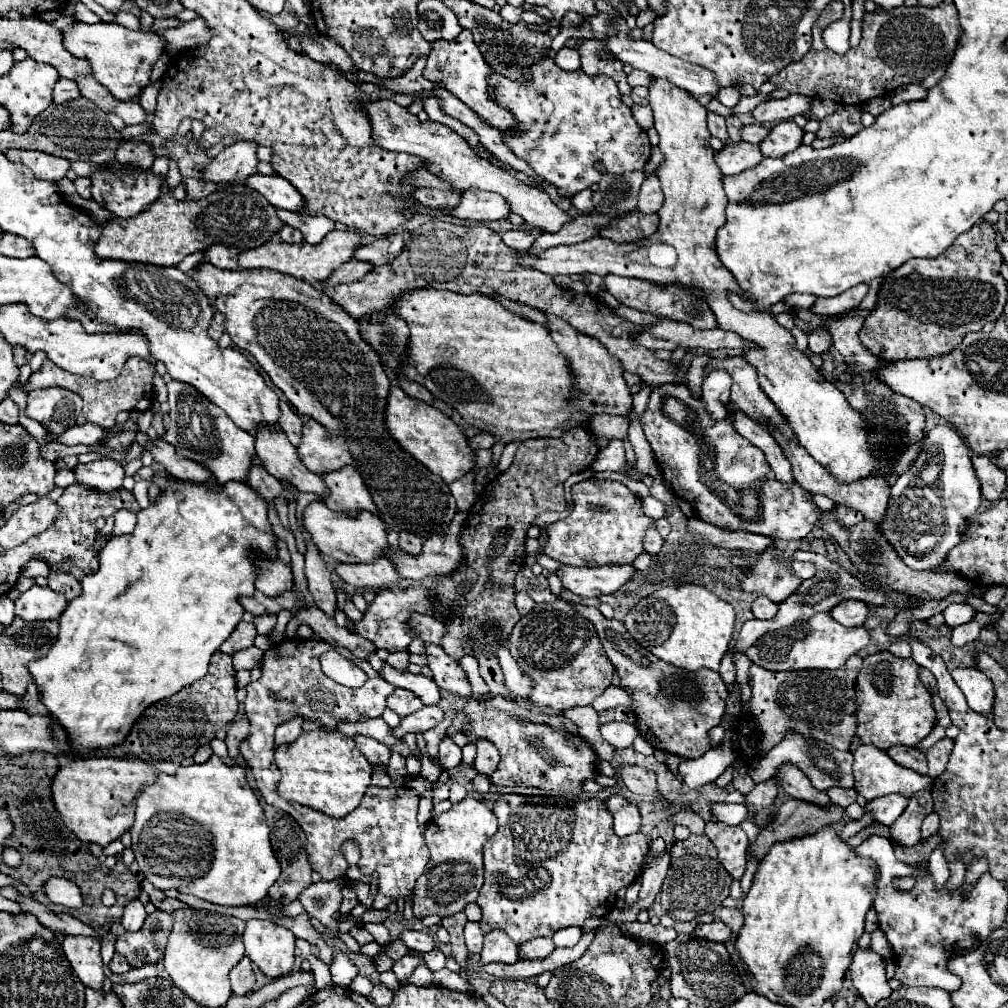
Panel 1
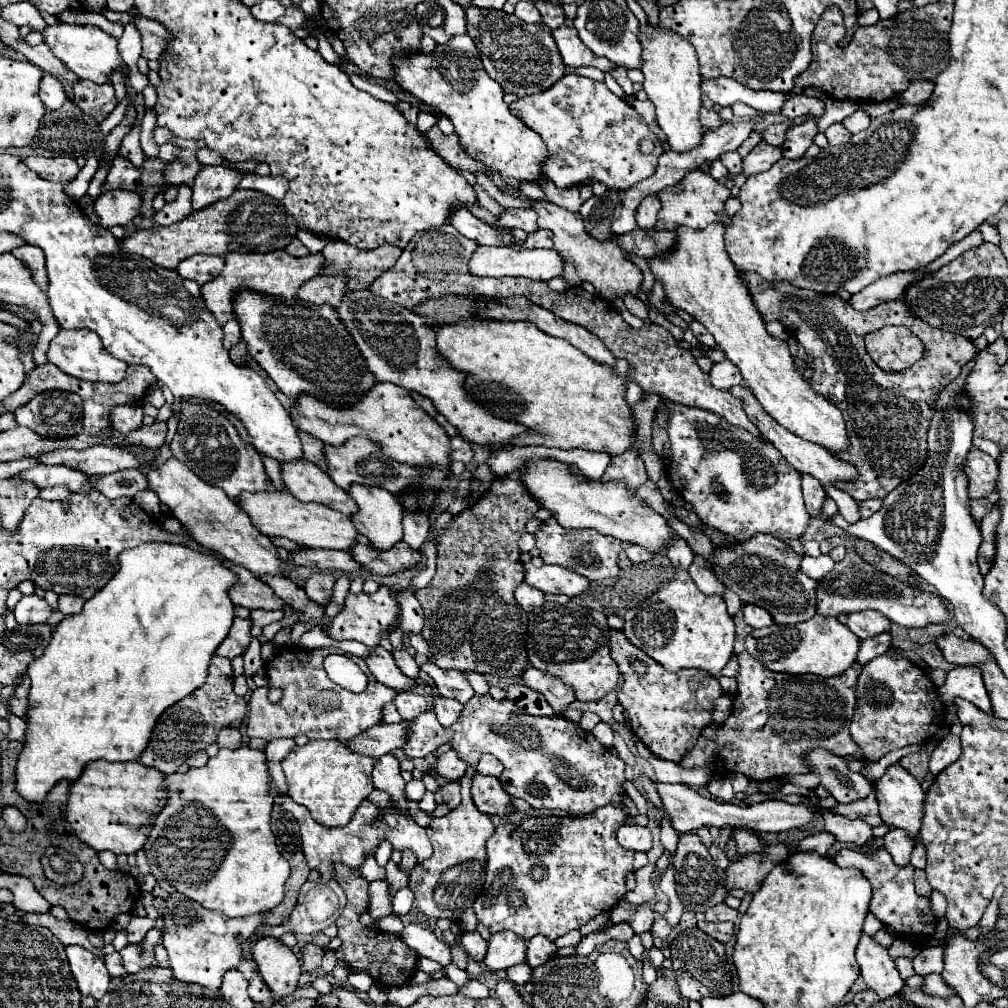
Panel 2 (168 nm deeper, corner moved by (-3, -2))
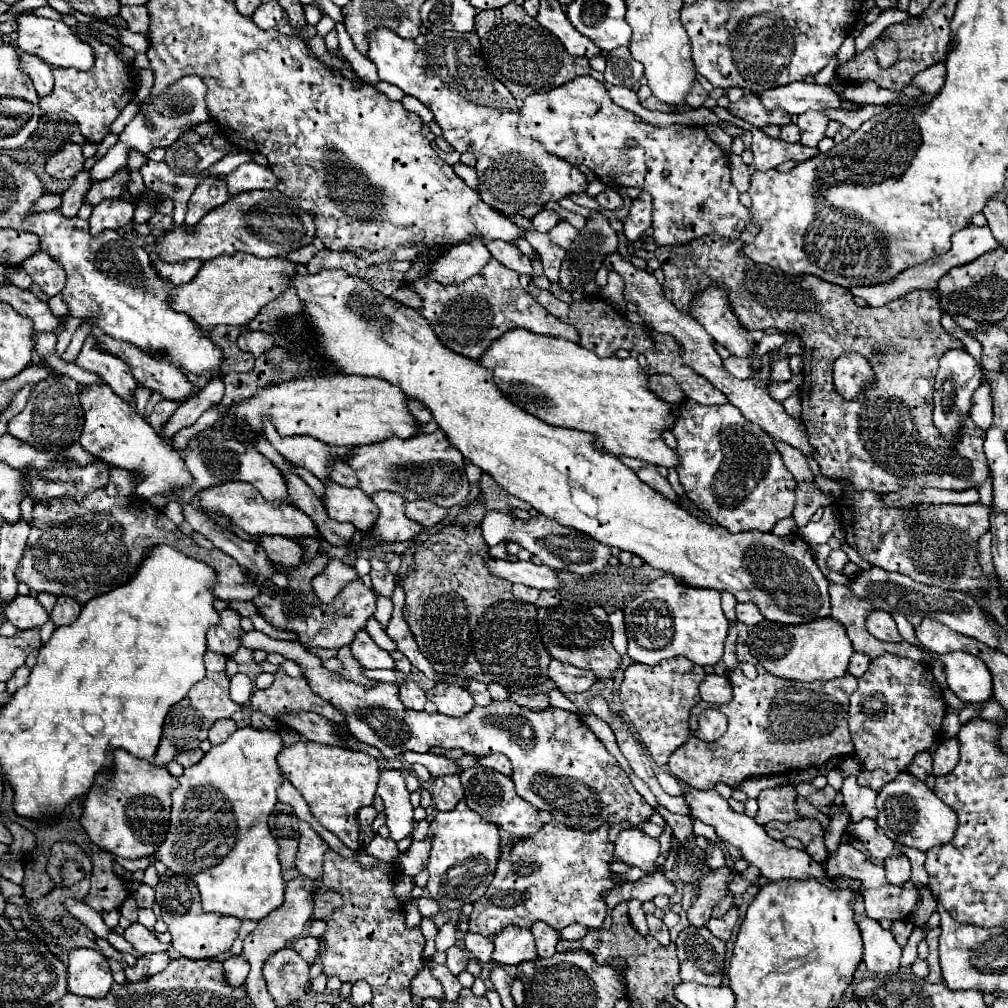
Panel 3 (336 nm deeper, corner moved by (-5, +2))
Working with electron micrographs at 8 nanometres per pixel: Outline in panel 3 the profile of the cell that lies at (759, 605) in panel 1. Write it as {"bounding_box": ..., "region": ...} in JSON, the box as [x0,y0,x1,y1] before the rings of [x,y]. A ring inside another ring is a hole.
{"bounding_box":[736,603,764,625],"region":[[[738,603],[736,605],[736,617],[740,623],[746,623],[746,625],[756,625],[764,619],[754,603]]]}

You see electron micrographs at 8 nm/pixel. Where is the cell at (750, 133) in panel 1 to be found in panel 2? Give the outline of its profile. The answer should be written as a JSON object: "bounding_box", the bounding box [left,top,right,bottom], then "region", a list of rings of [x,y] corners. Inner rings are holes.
{"bounding_box":[764,123,788,147],"region":[[[776,123],[776,125],[770,125],[766,131],[764,131],[764,139],[768,143],[774,143],[776,147],[780,147],[784,143],[784,135],[788,131],[788,123]]]}

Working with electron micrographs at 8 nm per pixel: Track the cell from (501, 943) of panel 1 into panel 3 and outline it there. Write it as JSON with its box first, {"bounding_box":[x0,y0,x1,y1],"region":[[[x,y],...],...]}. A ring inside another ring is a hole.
{"bounding_box":[492,927,536,965],"region":[[[506,927],[494,937],[492,961],[500,965],[520,965],[524,961],[536,959],[534,937],[530,929],[524,927]]]}

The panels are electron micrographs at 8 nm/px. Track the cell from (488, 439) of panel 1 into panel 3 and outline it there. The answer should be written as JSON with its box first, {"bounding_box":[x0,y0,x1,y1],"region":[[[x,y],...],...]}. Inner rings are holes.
{"bounding_box":[348,429,468,507],"region":[[[442,429],[434,433],[418,433],[412,439],[384,439],[372,445],[352,447],[348,453],[348,465],[354,469],[360,489],[368,495],[376,491],[392,491],[406,501],[428,499],[442,507],[454,507],[464,503],[468,495],[468,479],[464,475],[464,457],[450,445]]]}

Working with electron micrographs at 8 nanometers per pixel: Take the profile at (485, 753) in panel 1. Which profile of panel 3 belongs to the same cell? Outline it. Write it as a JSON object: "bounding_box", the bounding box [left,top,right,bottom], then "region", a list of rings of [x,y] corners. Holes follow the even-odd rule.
{"bounding_box":[478,753,512,775],"region":[[[500,753],[486,755],[486,757],[482,757],[478,763],[484,765],[484,767],[488,767],[488,769],[494,769],[494,771],[498,771],[498,773],[504,773],[504,775],[510,775],[510,773],[512,773],[508,757],[504,757],[504,755],[500,755]]]}

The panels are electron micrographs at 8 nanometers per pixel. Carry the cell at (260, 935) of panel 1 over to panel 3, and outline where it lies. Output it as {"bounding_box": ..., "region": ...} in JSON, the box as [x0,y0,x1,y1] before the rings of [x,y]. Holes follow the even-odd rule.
{"bounding_box":[264,947,310,1007],"region":[[[284,947],[264,963],[268,993],[278,1007],[298,1001],[310,983],[310,965],[292,949]]]}

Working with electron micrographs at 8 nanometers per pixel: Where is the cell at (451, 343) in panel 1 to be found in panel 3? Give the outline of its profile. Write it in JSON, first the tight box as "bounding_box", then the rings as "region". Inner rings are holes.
{"bounding_box":[478,329,676,467],"region":[[[510,329],[492,341],[478,363],[494,371],[494,383],[514,405],[544,423],[592,433],[594,445],[608,455],[676,467],[676,453],[660,437],[676,417],[668,403],[650,393],[634,357],[602,359],[568,339]]]}

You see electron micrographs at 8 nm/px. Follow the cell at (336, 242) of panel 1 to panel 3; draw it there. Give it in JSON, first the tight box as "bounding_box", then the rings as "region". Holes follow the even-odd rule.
{"bounding_box":[172,253,298,329],"region":[[[234,253],[232,257],[216,257],[204,261],[200,273],[186,285],[178,285],[172,293],[174,309],[188,313],[202,329],[212,329],[216,325],[248,325],[258,311],[276,299],[280,293],[288,291],[292,277],[298,273],[298,265],[282,259],[258,259],[248,253]]]}

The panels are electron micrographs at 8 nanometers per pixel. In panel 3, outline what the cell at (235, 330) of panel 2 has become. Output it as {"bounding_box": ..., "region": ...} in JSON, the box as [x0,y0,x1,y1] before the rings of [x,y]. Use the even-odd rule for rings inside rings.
{"bounding_box":[238,329,276,357],"region":[[[244,329],[242,335],[238,337],[238,347],[240,347],[242,351],[252,353],[254,357],[262,355],[264,351],[270,351],[274,343],[276,343],[274,335],[264,333],[264,331],[250,331],[250,329]]]}

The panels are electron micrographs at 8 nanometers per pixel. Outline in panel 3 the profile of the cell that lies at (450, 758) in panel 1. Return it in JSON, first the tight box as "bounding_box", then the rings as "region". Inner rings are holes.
{"bounding_box":[404,753,462,777],"region":[[[404,753],[406,763],[414,765],[414,763],[422,763],[432,777],[444,777],[444,775],[452,775],[452,773],[462,773],[462,769],[458,767],[456,759],[450,759],[446,755],[436,755],[436,753]]]}

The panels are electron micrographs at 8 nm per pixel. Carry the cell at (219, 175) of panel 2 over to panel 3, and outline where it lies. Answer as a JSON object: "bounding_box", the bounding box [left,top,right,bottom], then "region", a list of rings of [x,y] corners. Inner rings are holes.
{"bounding_box":[186,177,228,225],"region":[[[204,177],[188,201],[186,225],[196,225],[210,209],[228,201],[228,187],[222,177]]]}

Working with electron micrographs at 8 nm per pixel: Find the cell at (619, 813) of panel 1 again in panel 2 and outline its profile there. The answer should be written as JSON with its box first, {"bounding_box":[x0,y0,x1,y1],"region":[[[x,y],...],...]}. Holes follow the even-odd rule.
{"bounding_box":[618,825,652,853],"region":[[[622,825],[618,829],[618,843],[630,851],[648,853],[652,849],[652,835],[648,827],[640,825]]]}

